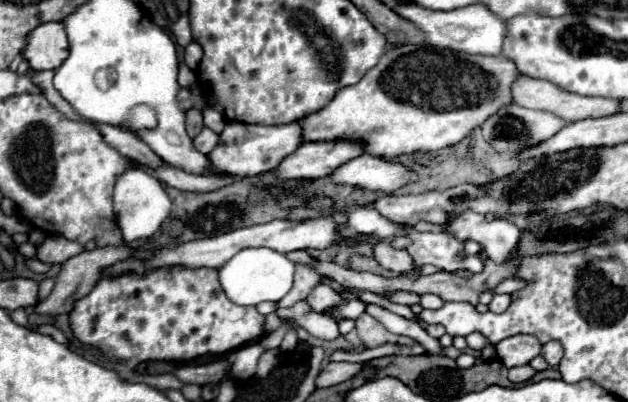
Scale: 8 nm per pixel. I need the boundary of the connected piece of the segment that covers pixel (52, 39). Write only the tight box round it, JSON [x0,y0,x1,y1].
[22,23,68,71]

